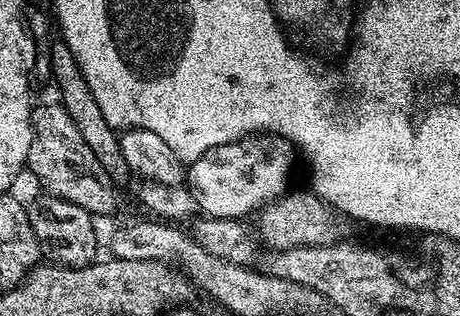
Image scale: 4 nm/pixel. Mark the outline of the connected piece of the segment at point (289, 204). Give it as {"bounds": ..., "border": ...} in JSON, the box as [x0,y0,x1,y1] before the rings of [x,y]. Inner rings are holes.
{"bounds":[257,191,346,252],"border":[[[287,191],[276,200],[271,200],[257,213],[258,232],[262,235],[264,243],[274,252],[287,252],[293,248],[325,248],[328,244],[337,244],[343,239],[342,231],[346,224],[338,217],[339,213],[331,208],[321,196],[315,196],[313,191],[306,192]]]}

